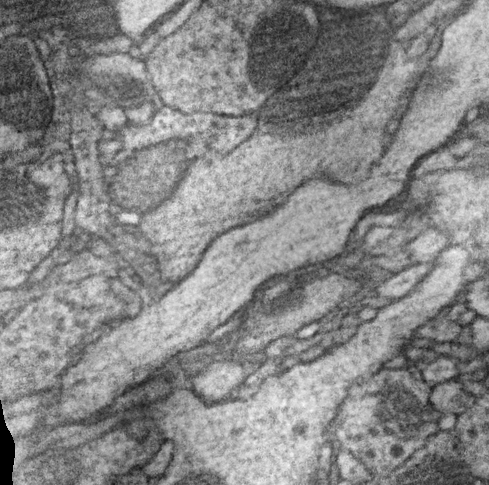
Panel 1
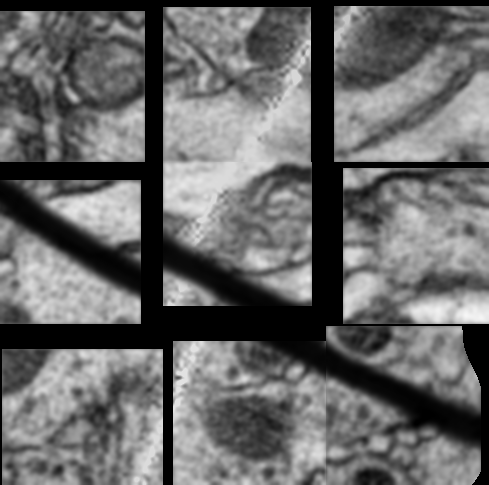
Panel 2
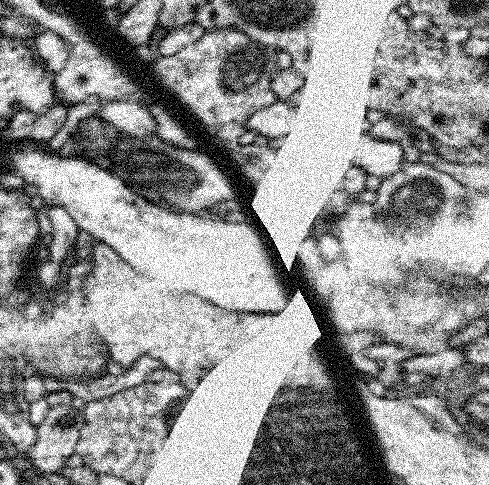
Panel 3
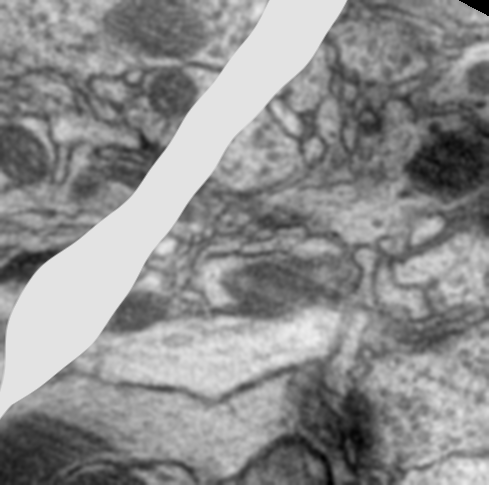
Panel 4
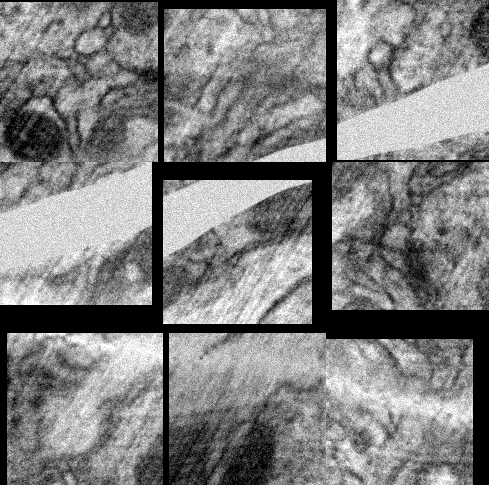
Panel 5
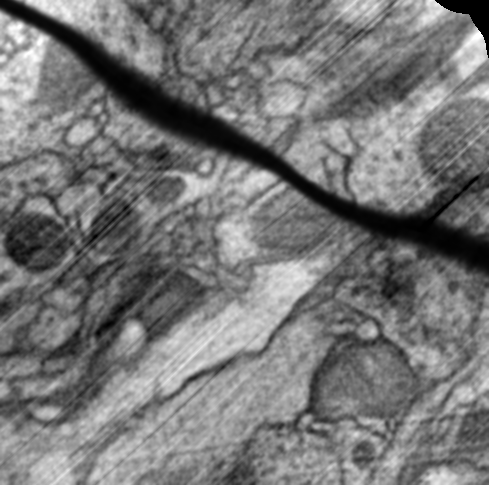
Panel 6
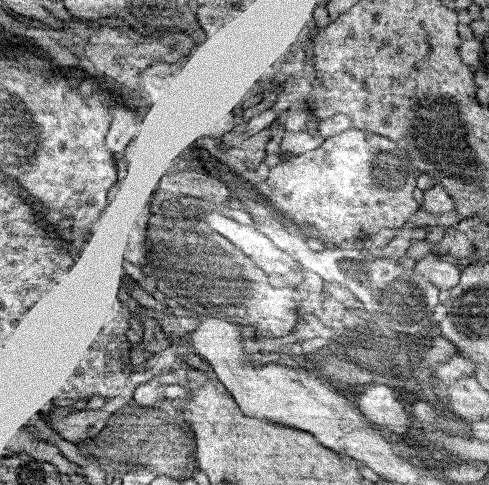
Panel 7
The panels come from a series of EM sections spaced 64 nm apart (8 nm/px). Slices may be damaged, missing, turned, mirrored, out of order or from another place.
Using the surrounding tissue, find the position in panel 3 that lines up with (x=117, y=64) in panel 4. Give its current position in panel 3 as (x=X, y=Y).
(x=299, y=58)

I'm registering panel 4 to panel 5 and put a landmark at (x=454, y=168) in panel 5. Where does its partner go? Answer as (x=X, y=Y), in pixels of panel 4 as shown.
(x=415, y=340)

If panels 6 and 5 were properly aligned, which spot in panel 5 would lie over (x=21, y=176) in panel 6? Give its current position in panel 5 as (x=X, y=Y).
(x=28, y=76)

